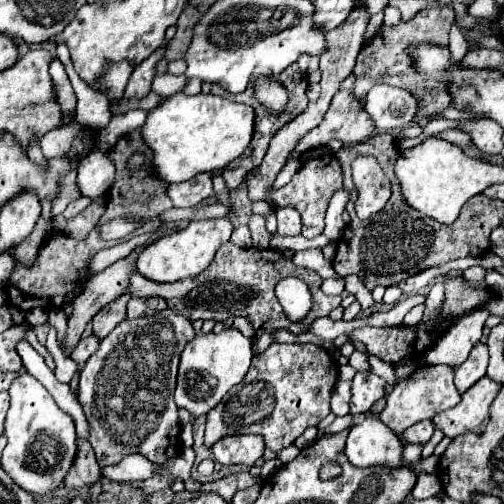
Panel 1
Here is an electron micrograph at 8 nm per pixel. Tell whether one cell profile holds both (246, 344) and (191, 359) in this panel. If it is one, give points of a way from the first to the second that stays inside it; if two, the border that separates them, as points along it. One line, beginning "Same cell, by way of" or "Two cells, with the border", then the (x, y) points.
Same cell, by way of (208, 349)

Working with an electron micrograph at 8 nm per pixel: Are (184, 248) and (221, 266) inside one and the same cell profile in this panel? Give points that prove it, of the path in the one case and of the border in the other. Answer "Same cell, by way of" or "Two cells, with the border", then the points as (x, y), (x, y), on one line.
Two cells, with the border (165, 283), (175, 283), (176, 281), (192, 278), (203, 273), (214, 260), (218, 249), (224, 243), (230, 241)

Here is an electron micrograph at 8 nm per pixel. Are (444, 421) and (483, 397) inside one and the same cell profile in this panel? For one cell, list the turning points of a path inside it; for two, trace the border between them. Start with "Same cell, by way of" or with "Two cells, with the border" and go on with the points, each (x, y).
Same cell, by way of (450, 429)

